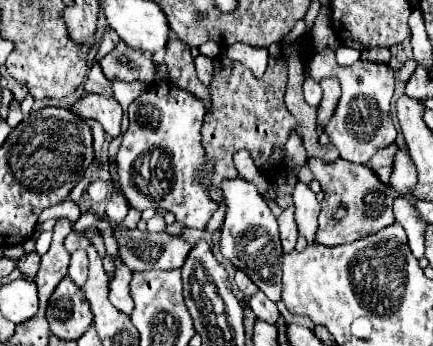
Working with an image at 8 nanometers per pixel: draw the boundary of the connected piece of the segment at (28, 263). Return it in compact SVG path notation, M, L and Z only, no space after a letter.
M31 252L31 254L25 254L17 260L17 270L27 274L27 280L35 280L39 264L41 264L41 256L37 252Z

